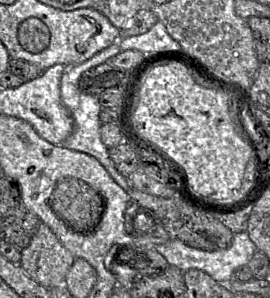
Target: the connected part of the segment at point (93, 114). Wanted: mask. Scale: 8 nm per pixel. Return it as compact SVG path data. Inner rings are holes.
M117 41L112 45L106 47L105 49L101 50L100 52L96 53L94 56L92 56L85 62L78 65L72 65L71 67L67 67L60 80L60 95L62 102L72 114L72 117L74 119L74 127L70 136L62 144L53 145L64 146L68 149L84 152L94 156L104 166L104 168L108 171L114 181L125 191L129 191L130 189L135 188L131 187L129 179L123 176L116 169L114 162L109 156L109 148L107 148L101 140L100 128L102 124L99 119L99 113L102 107L100 105L99 98L97 96L82 93L78 89L78 80L82 73L94 66L104 63L111 57L117 55L119 52L121 52L121 48L119 46L119 42Z

